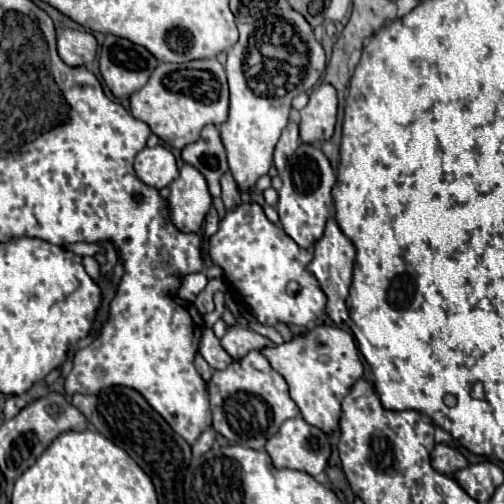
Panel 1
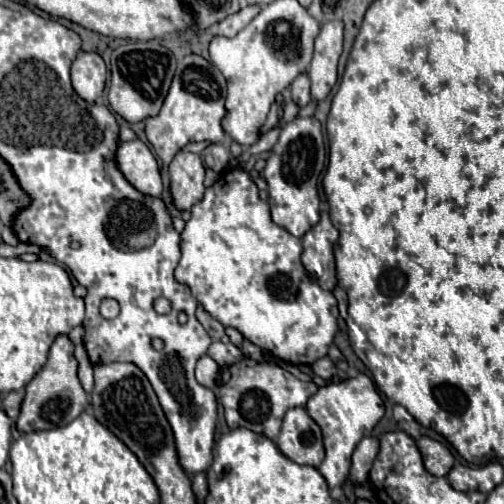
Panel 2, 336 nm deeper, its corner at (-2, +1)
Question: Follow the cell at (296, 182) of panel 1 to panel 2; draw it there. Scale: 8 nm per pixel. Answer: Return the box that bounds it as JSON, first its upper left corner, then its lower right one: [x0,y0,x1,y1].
[263,117,325,237]

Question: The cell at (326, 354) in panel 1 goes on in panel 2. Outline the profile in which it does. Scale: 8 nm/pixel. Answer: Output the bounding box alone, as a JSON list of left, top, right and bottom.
[305,373,385,487]

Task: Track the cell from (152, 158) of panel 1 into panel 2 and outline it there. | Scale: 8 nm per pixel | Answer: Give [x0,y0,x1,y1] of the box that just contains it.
[117,139,163,197]

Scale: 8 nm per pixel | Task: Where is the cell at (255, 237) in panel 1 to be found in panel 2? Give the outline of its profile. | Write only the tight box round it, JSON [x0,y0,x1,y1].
[175,167,339,365]

